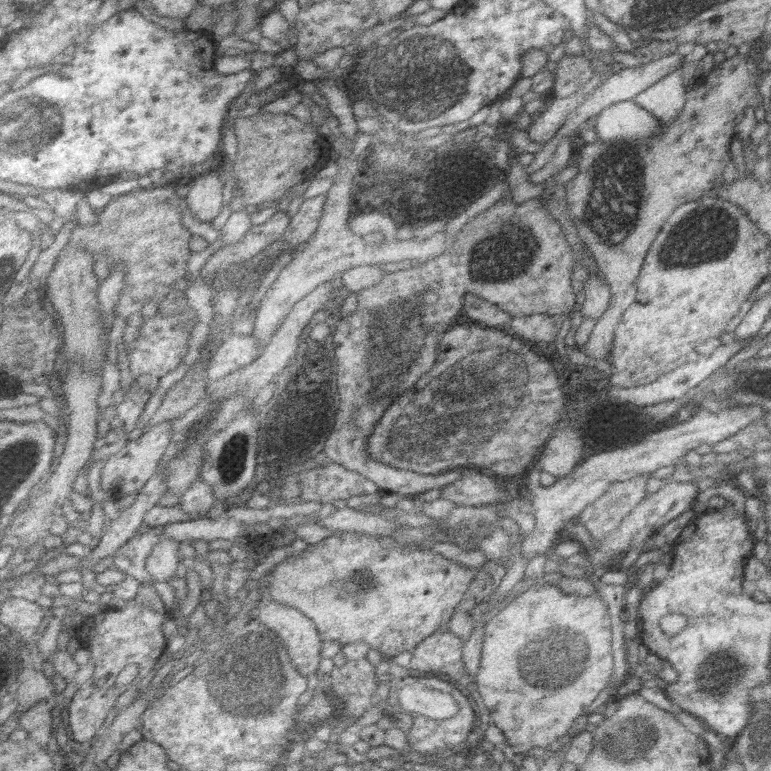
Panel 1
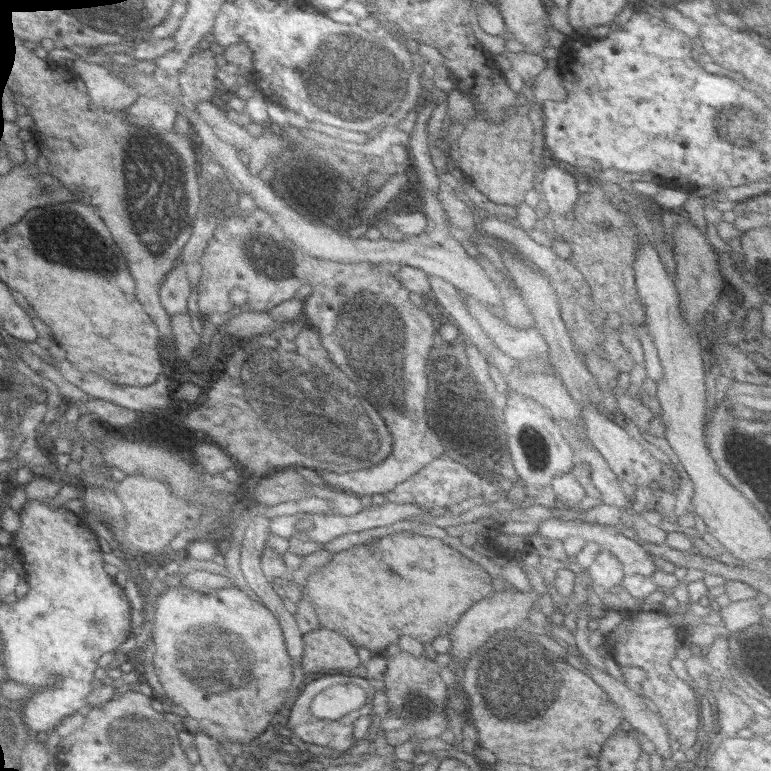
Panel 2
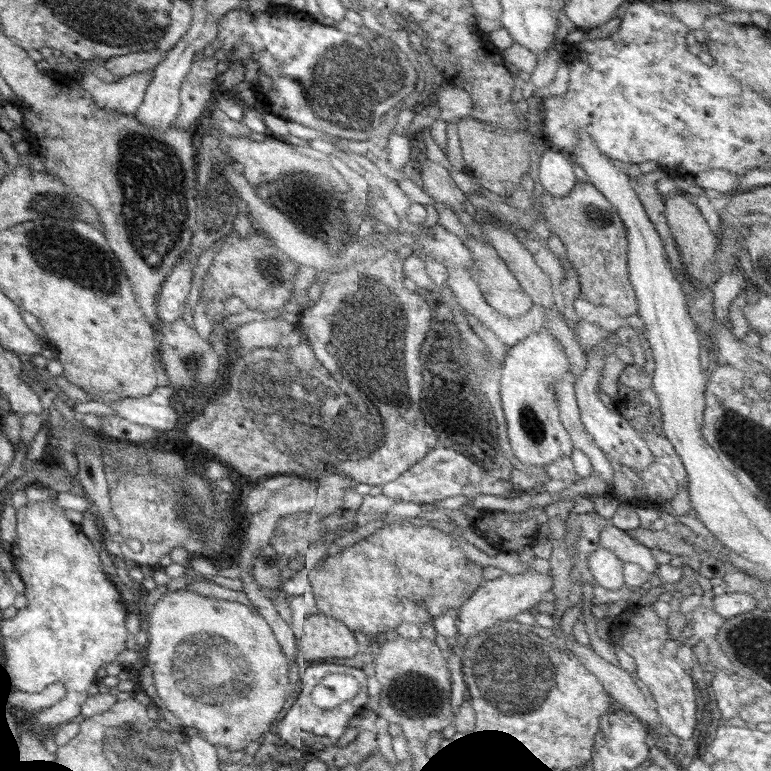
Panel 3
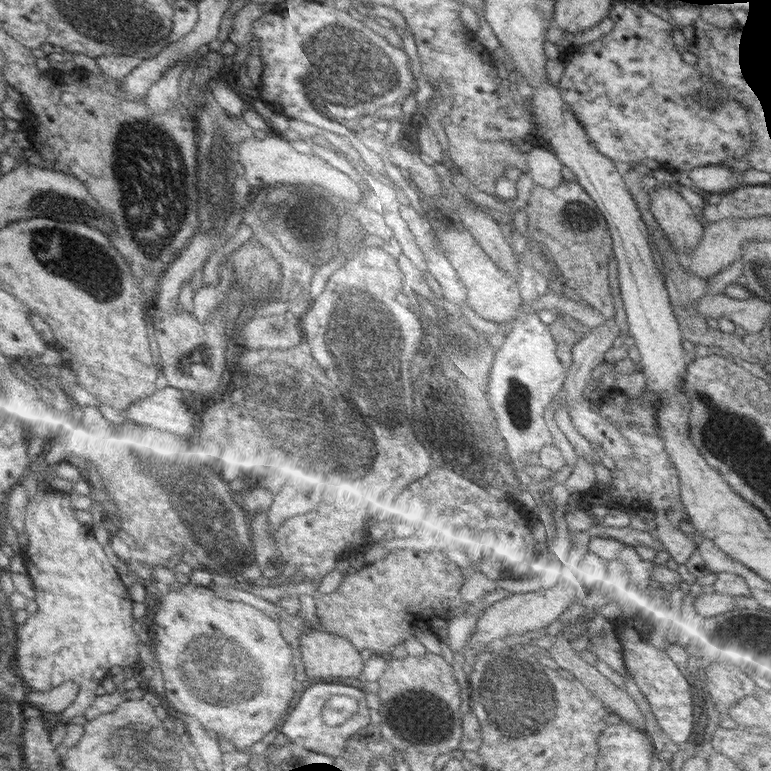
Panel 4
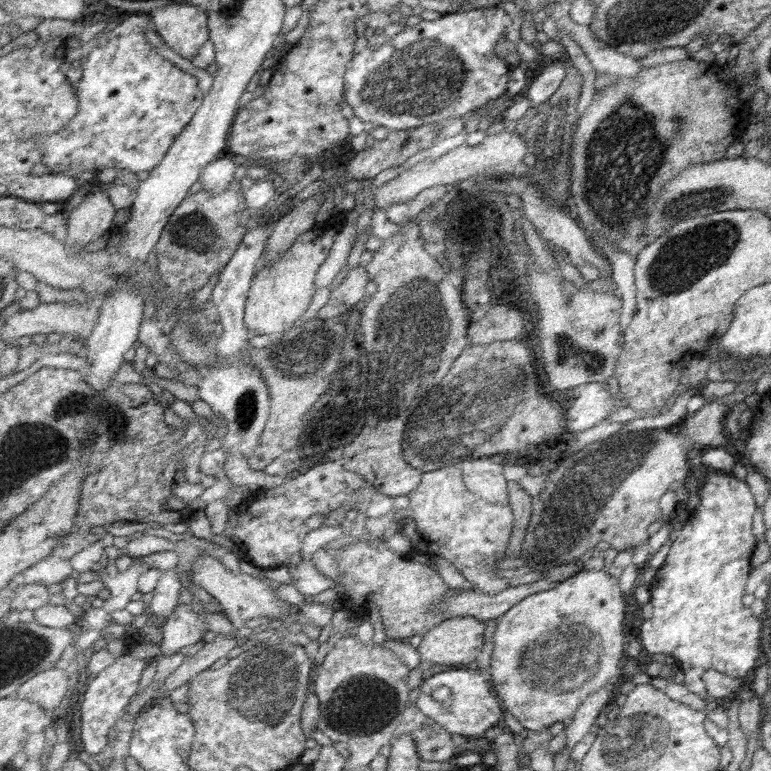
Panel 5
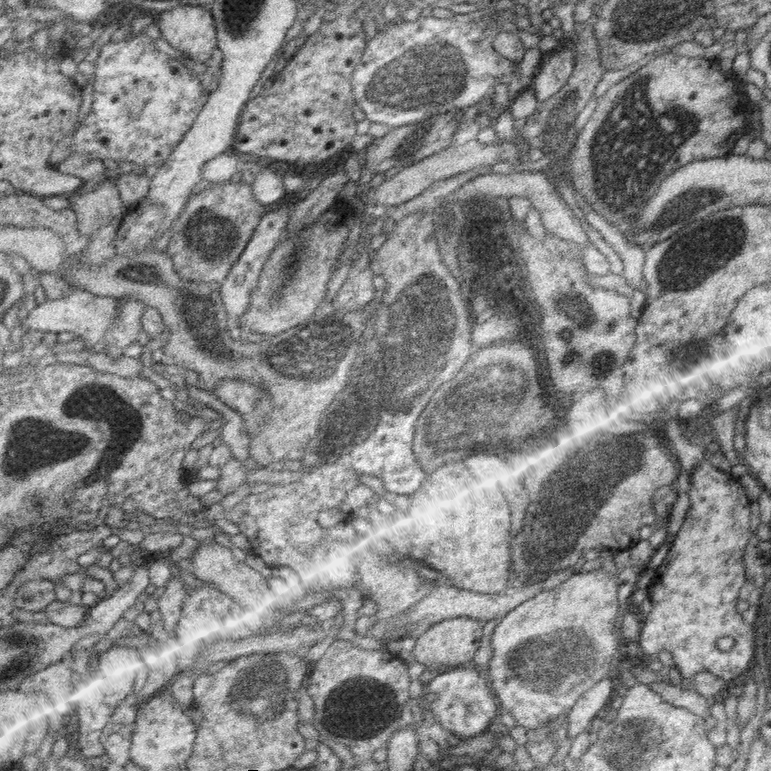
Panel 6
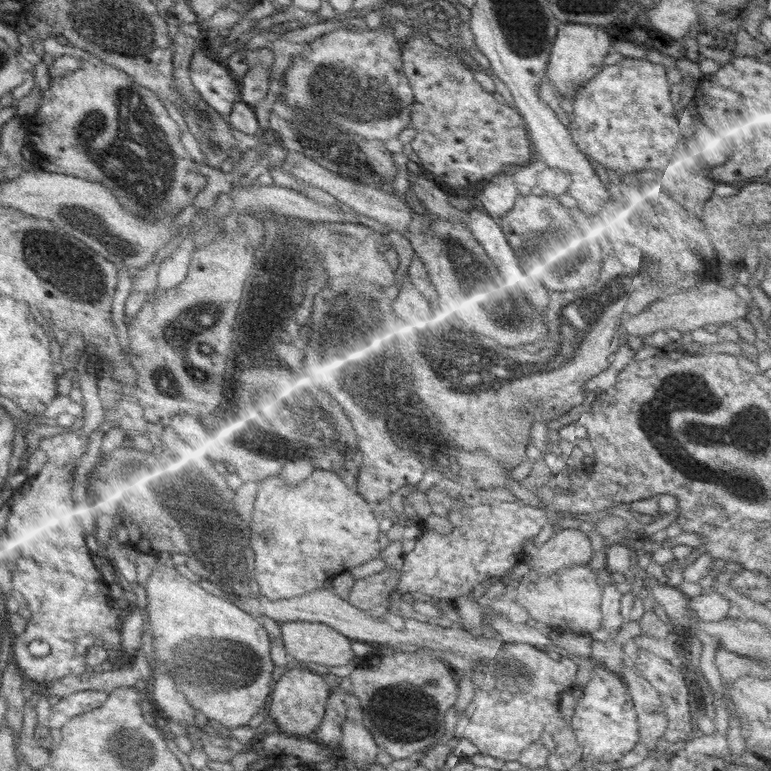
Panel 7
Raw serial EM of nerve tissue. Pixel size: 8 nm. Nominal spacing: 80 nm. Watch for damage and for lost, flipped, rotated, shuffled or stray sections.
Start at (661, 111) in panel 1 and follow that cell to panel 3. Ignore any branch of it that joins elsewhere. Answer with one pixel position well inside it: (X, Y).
(125, 96)

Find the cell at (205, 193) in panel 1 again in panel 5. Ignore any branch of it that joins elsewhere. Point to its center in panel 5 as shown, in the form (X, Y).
(216, 178)

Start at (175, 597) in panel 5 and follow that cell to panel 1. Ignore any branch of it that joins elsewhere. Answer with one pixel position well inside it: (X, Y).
(163, 563)

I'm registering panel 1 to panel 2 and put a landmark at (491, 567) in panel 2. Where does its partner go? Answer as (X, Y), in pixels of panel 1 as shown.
(279, 567)

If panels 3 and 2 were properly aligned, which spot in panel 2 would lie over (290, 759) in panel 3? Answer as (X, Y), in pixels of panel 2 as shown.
(291, 749)

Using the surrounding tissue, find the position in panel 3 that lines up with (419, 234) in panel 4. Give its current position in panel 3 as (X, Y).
(429, 235)

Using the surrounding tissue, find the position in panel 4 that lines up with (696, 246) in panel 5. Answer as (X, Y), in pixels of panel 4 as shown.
(74, 254)

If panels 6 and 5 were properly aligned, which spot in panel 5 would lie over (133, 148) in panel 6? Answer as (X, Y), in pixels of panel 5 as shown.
(127, 151)

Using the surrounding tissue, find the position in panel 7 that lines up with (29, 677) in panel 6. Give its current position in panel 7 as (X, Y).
(754, 668)

